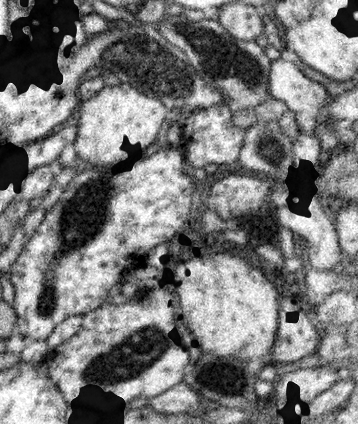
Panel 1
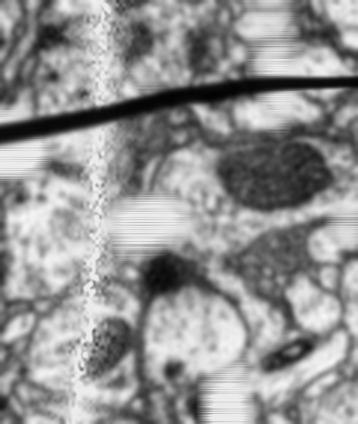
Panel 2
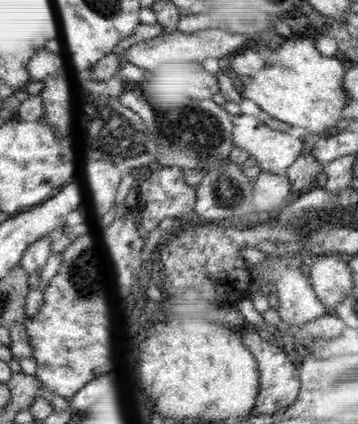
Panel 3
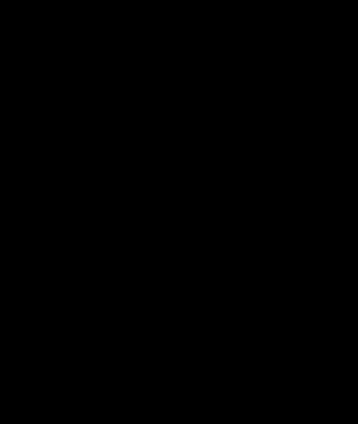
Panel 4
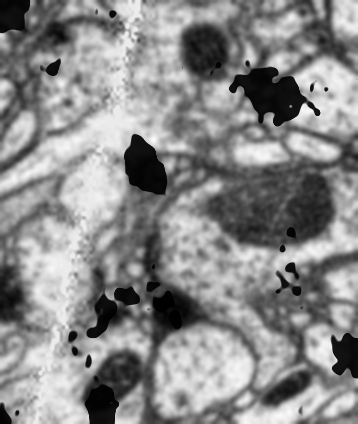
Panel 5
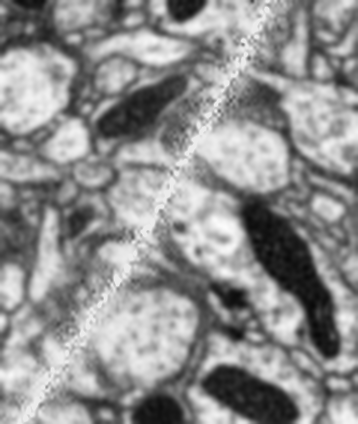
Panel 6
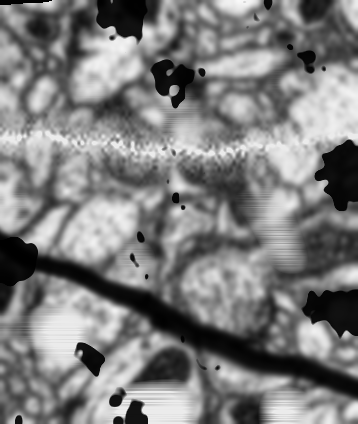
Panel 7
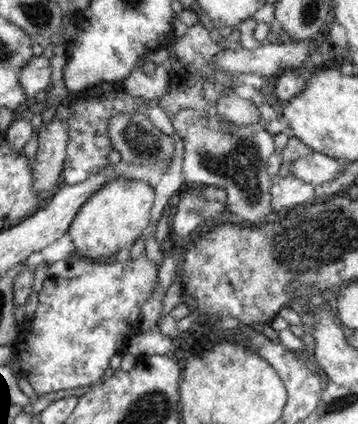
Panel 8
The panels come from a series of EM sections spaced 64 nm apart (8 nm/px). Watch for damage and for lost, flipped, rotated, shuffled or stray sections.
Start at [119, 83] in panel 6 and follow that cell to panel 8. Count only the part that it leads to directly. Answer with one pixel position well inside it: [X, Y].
[238, 111]

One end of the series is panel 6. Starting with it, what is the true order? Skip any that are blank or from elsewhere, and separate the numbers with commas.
6, 1, 3, 7, 8, 2, 5

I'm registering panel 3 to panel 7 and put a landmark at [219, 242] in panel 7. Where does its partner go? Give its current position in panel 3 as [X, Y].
[198, 217]

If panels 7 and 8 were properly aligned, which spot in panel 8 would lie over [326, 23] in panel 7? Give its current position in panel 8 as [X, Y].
[320, 27]

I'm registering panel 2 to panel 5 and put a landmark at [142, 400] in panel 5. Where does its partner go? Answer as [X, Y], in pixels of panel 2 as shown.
[133, 370]

